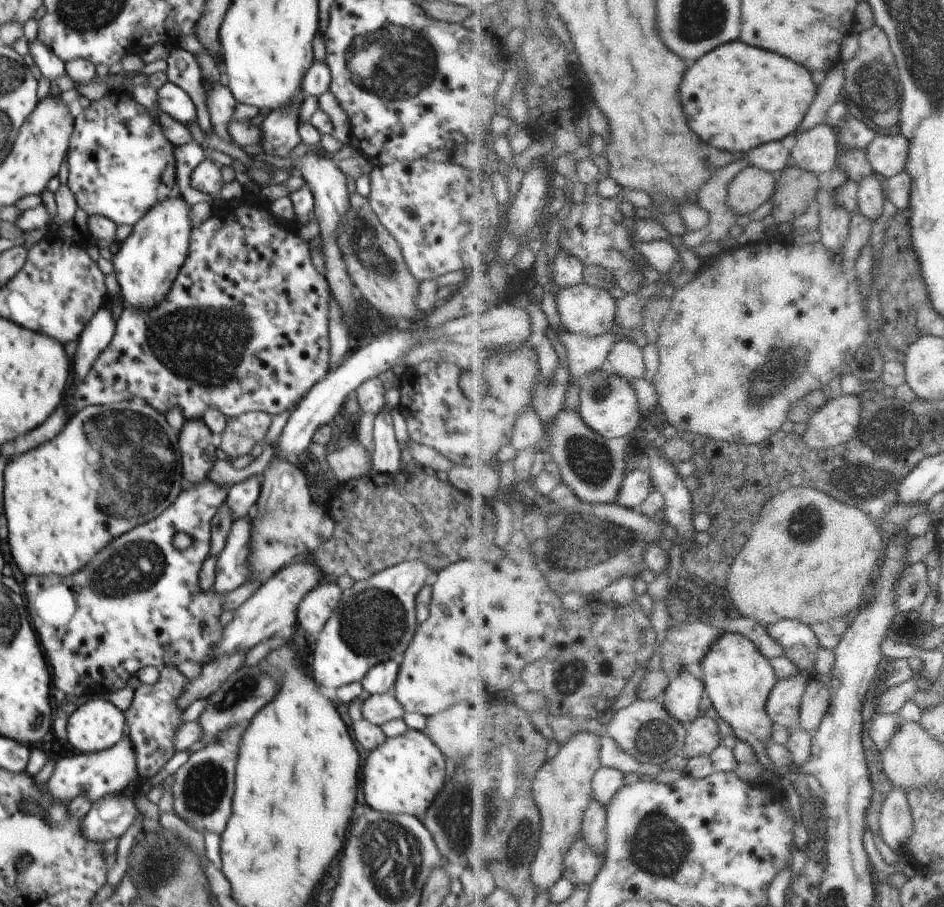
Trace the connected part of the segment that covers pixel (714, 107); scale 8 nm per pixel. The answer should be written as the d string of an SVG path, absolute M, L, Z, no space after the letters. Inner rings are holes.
M741 39L722 45L688 70L682 96L690 106L690 126L706 144L730 152L749 153L774 141L789 141L806 120L819 85L804 64L746 44Z

